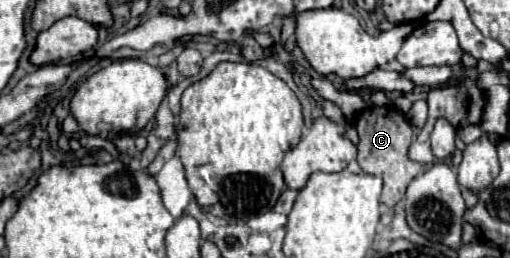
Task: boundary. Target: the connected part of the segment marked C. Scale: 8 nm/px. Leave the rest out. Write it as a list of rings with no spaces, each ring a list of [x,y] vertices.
[[[367,107],[357,115],[357,131],[359,131],[359,155],[357,161],[365,173],[377,175],[383,179],[383,193],[381,203],[387,207],[395,207],[403,197],[405,189],[411,183],[413,177],[417,177],[423,171],[421,163],[415,163],[407,157],[407,149],[413,139],[413,131],[405,115],[401,115],[393,107]]]

